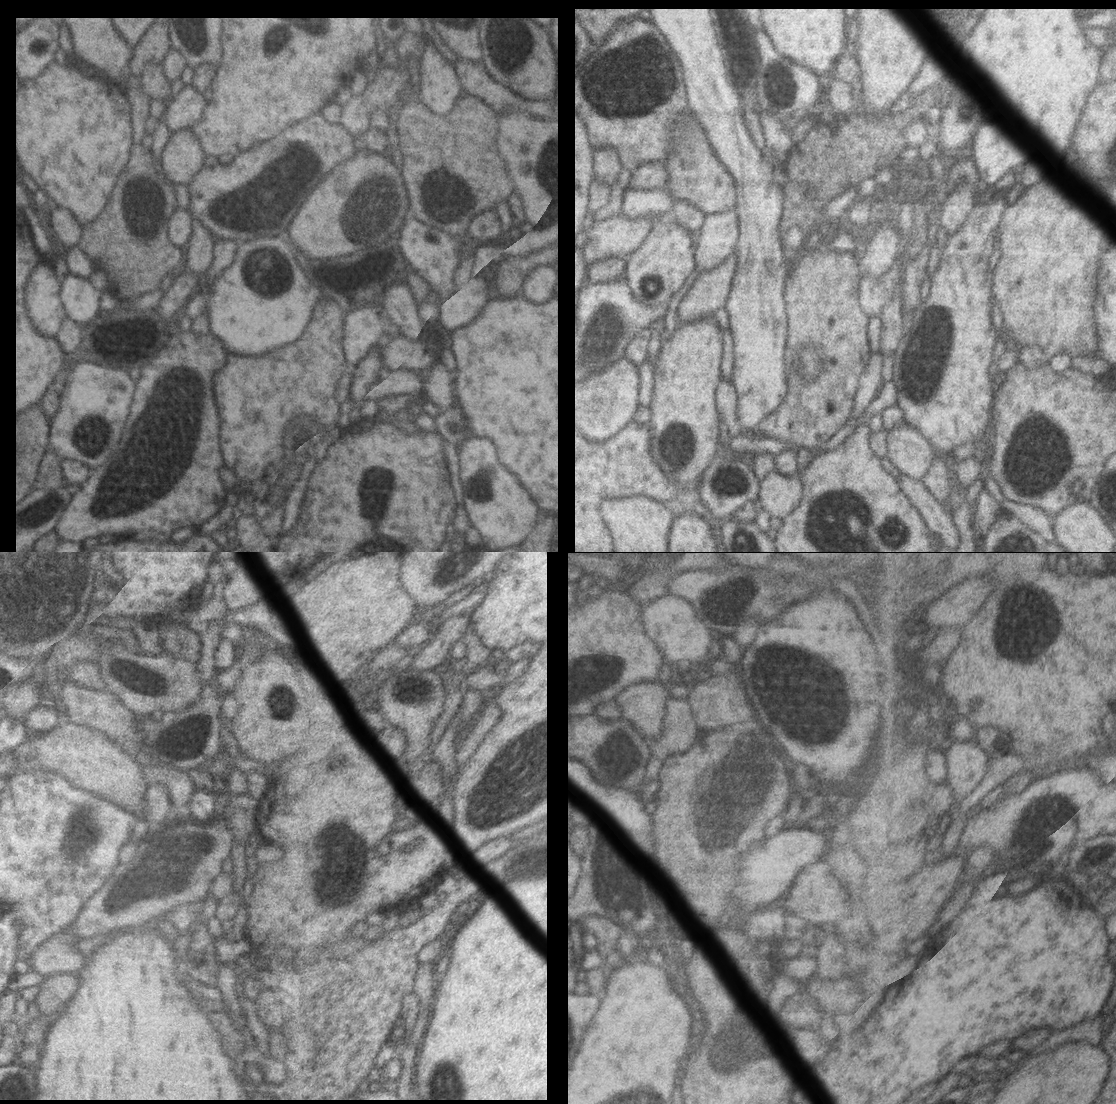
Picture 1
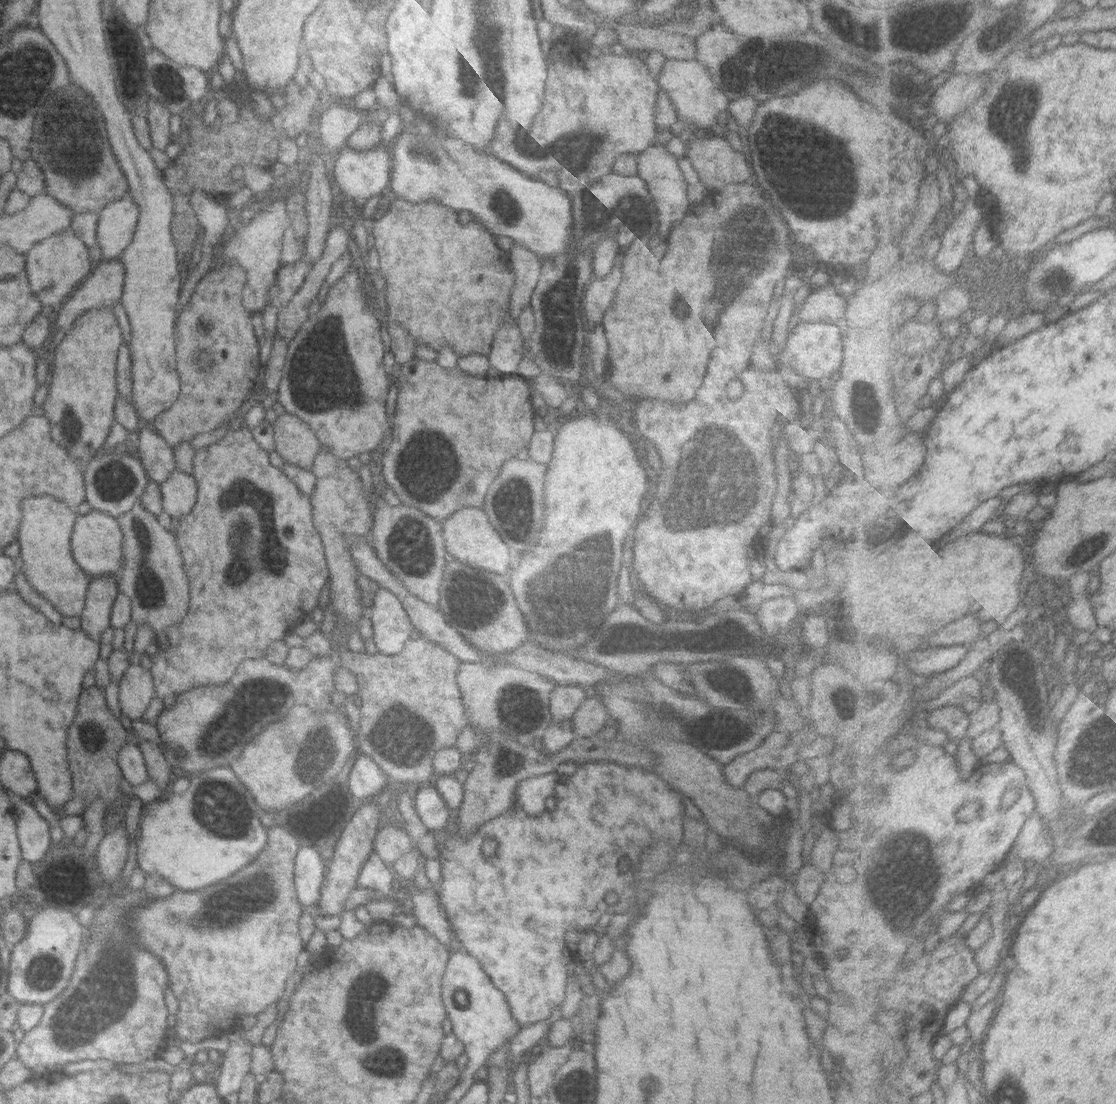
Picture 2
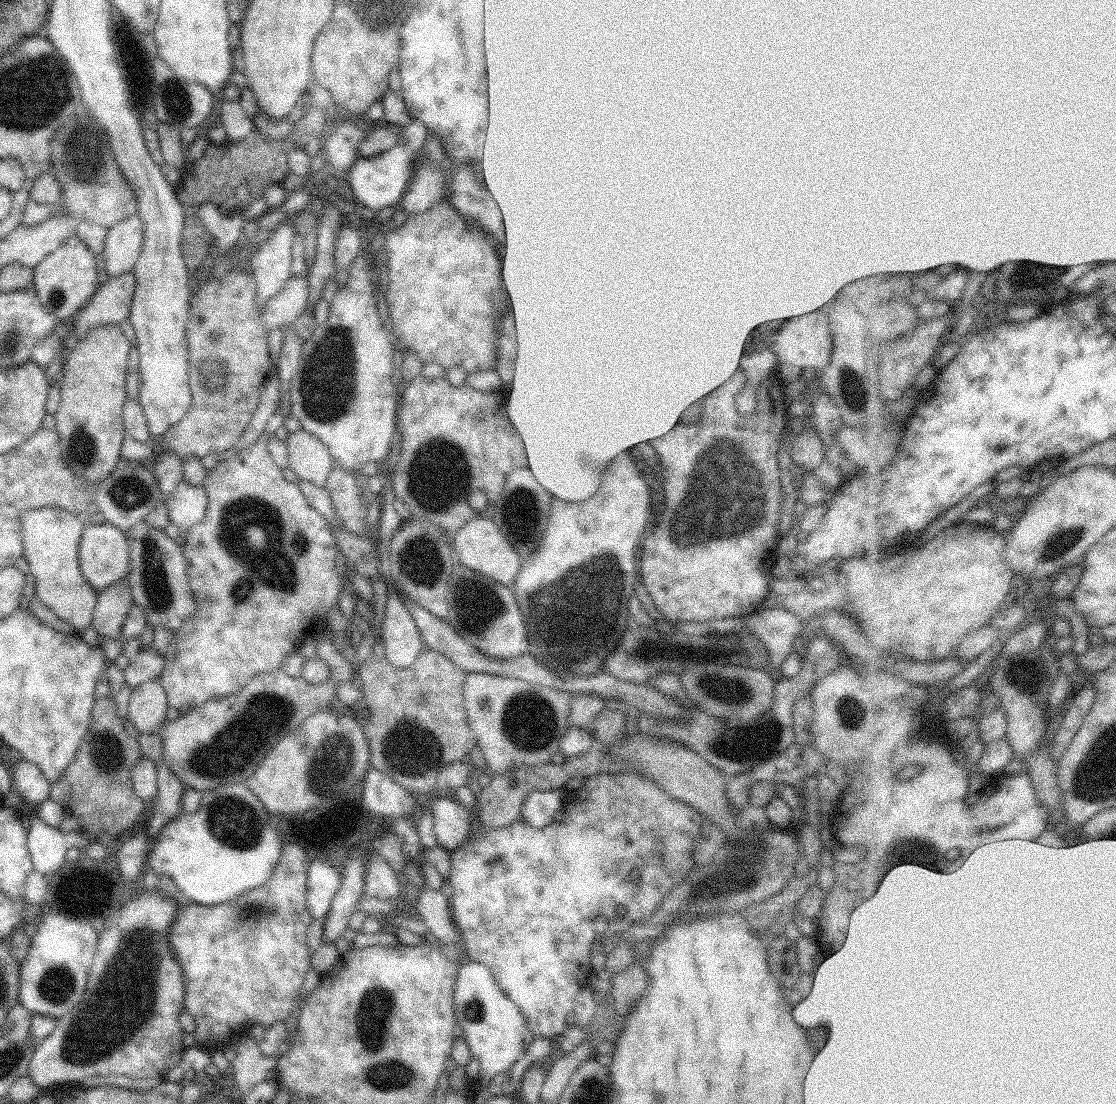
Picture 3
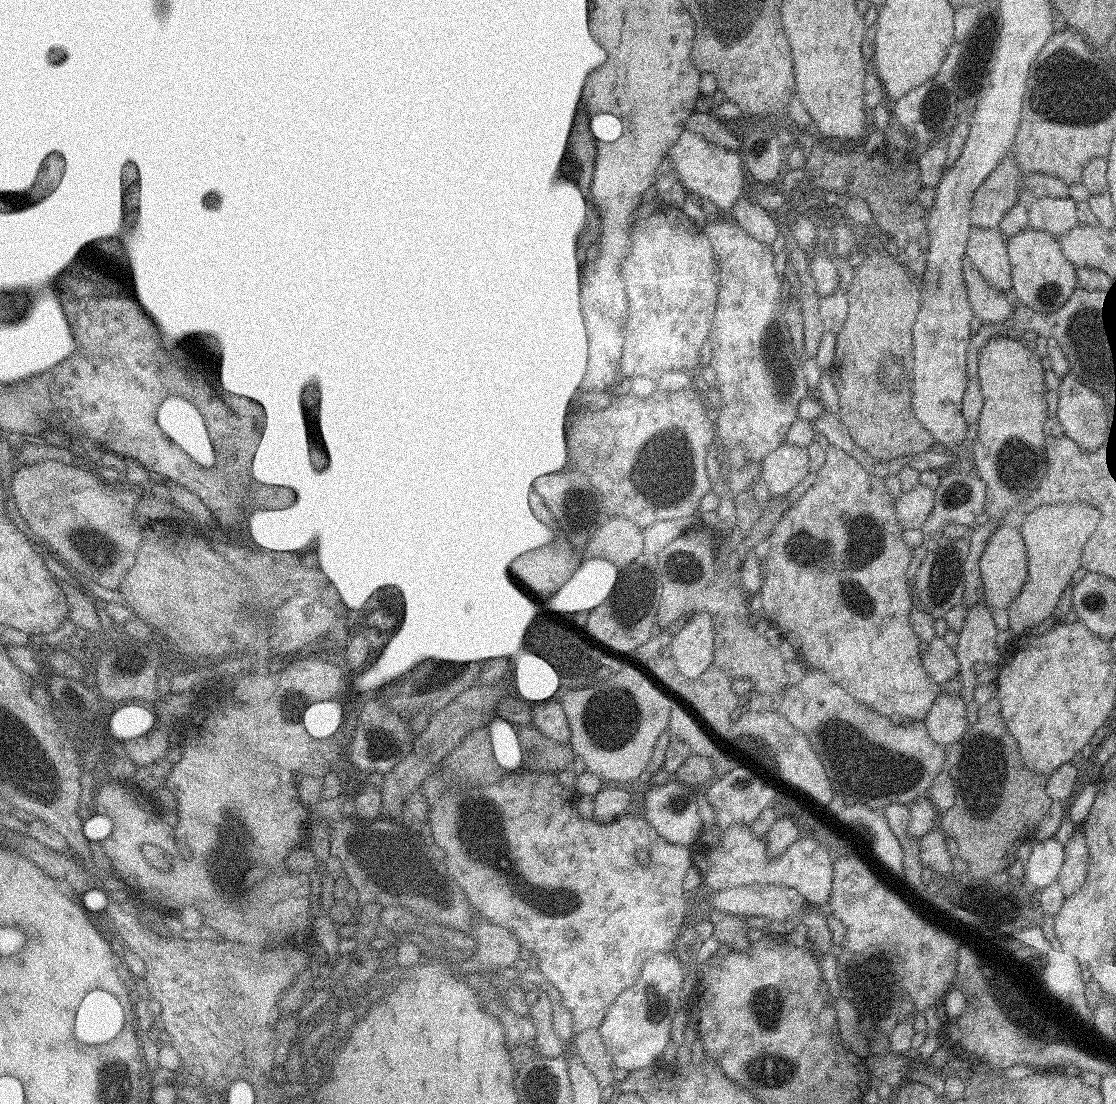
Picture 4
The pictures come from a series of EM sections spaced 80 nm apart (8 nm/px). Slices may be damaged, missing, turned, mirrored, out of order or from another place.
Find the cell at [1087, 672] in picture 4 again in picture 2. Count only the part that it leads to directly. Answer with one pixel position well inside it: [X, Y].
[23, 674]

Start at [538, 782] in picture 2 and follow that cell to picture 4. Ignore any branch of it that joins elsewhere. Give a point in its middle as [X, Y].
[611, 804]

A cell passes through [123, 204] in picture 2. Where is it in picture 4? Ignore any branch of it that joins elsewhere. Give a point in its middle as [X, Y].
[987, 248]

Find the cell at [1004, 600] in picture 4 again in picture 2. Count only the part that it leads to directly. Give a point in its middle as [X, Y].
[96, 541]

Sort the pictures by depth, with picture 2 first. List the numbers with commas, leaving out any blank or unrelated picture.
2, 3, 1, 4

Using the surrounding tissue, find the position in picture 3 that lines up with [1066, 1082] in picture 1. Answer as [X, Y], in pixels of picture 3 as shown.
[1084, 506]

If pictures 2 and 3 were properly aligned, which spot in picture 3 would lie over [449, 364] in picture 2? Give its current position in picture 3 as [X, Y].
[461, 377]

